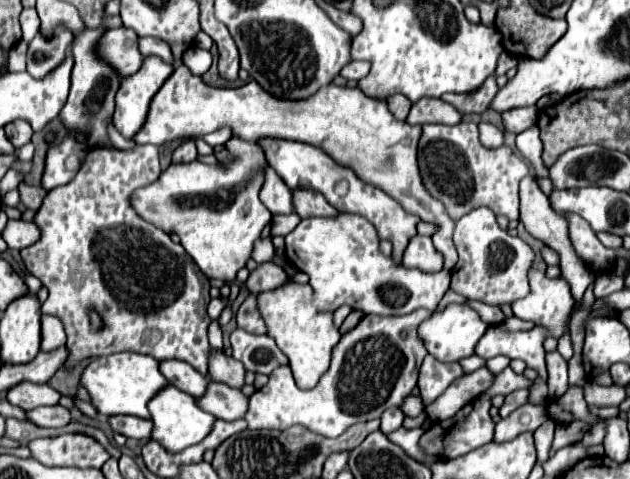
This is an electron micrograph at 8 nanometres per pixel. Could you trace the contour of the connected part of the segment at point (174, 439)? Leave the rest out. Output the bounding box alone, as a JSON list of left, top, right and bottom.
[147,385,215,453]

